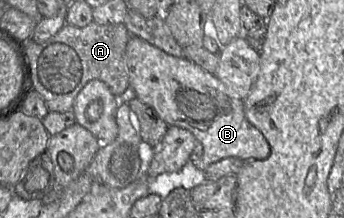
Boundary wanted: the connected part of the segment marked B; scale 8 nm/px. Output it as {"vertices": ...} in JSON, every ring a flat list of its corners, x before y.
{"vertices":[[133,35,128,40,128,43,126,45,125,55,126,55,126,61,128,66,129,84,130,84,130,87,134,89,136,93,136,97,146,105,150,106,156,112,156,114,163,121,165,121,169,126,179,126,189,130,195,136,195,138,202,144,203,146,202,158,200,159,200,161,193,162,193,164,196,167,199,167,202,170,205,170,210,164,217,162,226,157,236,157,244,161,265,160,266,158,269,157,271,153,271,148,269,146,269,143,267,142,263,134,256,127,254,127,245,117,243,100,233,95,233,93,225,86,225,84,221,82,214,74,203,69,198,64,188,60,186,57,173,56,163,51,162,49,154,46,148,41]]}

